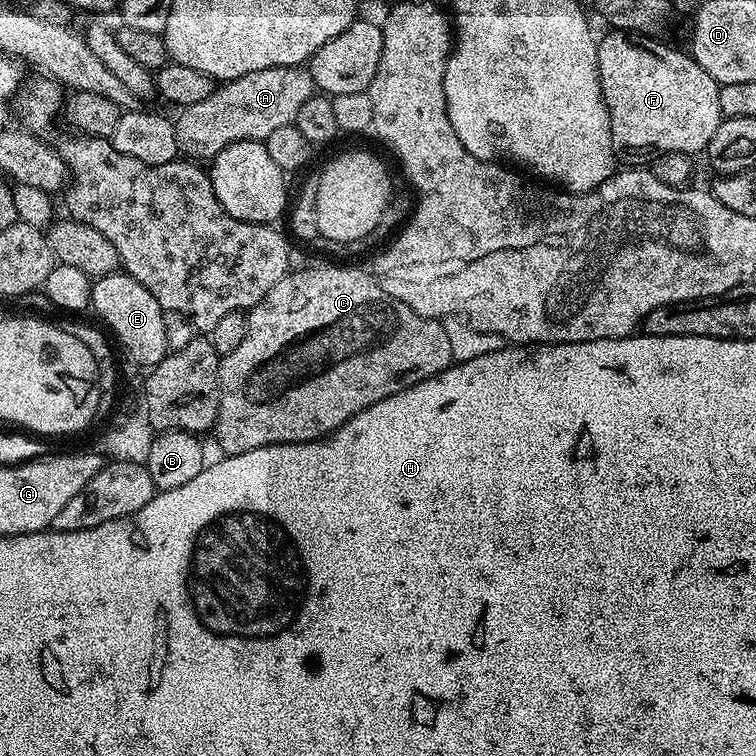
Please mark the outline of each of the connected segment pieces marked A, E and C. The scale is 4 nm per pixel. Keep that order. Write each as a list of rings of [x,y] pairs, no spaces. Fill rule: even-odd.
[[[274,66],[270,70],[254,70],[254,74],[213,87],[212,93],[202,98],[202,102],[183,105],[179,109],[180,117],[174,120],[176,137],[185,153],[211,158],[234,142],[262,142],[274,134],[274,130],[295,124],[298,110],[302,110],[313,95],[312,73],[307,67]]]
[[[117,270],[98,276],[92,280],[91,311],[96,311],[104,319],[103,327],[113,337],[120,339],[122,347],[128,351],[128,356],[136,364],[151,366],[162,362],[170,351],[168,345],[168,324],[164,307],[142,286],[142,282],[135,280],[123,270]]]
[[[328,264],[325,268],[304,268],[301,272],[289,271],[268,293],[262,302],[258,302],[247,313],[248,325],[246,338],[241,344],[220,358],[220,405],[214,429],[214,437],[220,443],[224,456],[246,454],[250,450],[268,448],[272,444],[306,444],[310,440],[319,440],[331,436],[337,428],[342,427],[354,414],[374,406],[374,402],[382,402],[382,398],[390,398],[418,382],[426,382],[426,378],[434,378],[434,374],[442,374],[451,368],[454,361],[450,350],[450,338],[446,338],[446,330],[439,319],[420,316],[406,302],[398,302],[386,290],[382,290],[379,280],[371,271],[363,272],[360,268],[339,268],[336,264]]]

